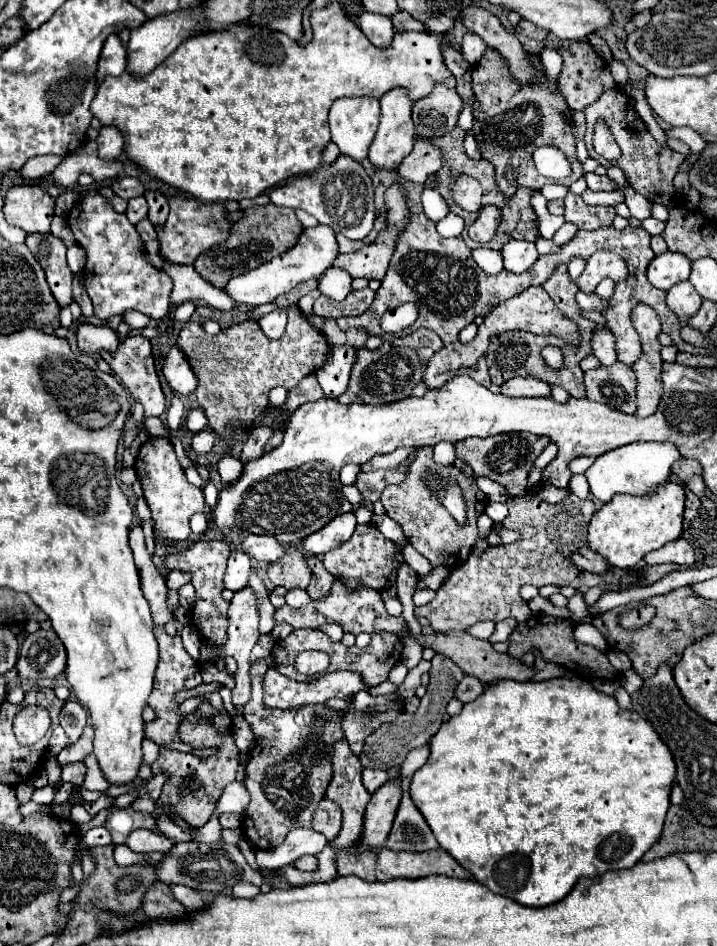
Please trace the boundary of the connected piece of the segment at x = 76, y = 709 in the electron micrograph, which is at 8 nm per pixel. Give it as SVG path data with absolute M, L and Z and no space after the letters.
M67 700L65 706L61 708L59 722L61 722L63 730L67 732L69 740L73 742L81 736L81 730L87 724L87 710L77 700Z

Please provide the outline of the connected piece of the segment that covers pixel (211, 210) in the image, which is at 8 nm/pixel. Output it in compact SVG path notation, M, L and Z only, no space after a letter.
M173 196L169 198L169 206L171 206L169 218L165 226L157 232L161 240L161 256L165 260L175 262L175 264L193 264L201 252L229 238L231 220L223 204L205 204L195 198L187 198L187 196L183 198Z

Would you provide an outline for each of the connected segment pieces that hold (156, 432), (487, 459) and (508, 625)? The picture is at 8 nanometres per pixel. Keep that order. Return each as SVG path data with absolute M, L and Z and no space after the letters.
M147 418L145 426L149 428L151 436L165 436L165 438L169 438L169 430L163 426L163 422L159 418Z
M511 432L511 434L495 434L489 438L467 438L455 444L457 458L469 462L475 474L487 476L499 484L503 484L509 496L523 496L529 492L527 488L527 472L535 458L543 452L543 448L551 440L547 436L535 436L527 432Z
M503 620L503 622L497 622L497 626L495 626L495 632L493 632L493 636L489 638L489 642L505 642L509 636L511 636L511 632L513 632L513 628L515 628L515 620Z

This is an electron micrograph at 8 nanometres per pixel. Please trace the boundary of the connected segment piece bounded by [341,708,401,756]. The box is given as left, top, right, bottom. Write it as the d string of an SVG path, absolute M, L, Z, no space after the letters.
M347 710L347 714L343 716L343 734L345 738L349 740L349 746L351 750L361 756L359 752L365 748L365 740L367 736L371 736L371 732L375 732L381 724L385 722L393 722L397 716L401 714L401 710L385 710L385 712L379 712L377 716L371 716L369 712L365 710Z

